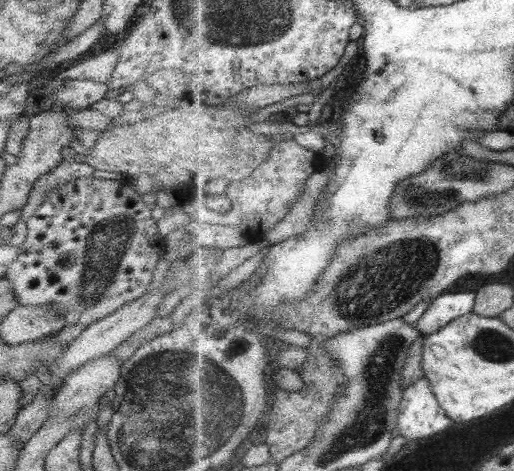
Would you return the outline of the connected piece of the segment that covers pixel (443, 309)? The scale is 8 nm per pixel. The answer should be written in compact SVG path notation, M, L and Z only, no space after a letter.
M478 291L442 294L430 304L427 312L413 326L422 335L435 334L459 318L476 313L477 301Z

